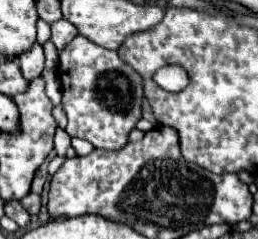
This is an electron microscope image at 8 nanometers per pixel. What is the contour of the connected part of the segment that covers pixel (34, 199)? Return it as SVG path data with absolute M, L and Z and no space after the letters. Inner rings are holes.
M27 194L27 196L21 200L21 204L23 204L23 208L25 208L29 214L33 214L33 216L37 216L37 214L41 212L41 198L39 198L37 194Z

